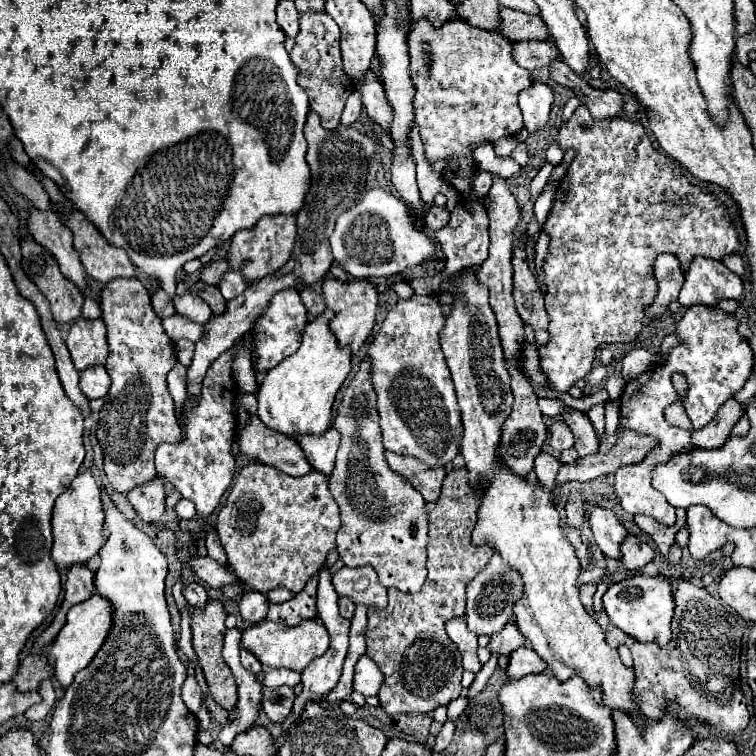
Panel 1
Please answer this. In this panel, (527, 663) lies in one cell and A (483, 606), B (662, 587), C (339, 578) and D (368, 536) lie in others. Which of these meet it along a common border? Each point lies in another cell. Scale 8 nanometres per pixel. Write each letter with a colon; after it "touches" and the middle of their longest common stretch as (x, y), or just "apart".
A: apart
B: apart
C: apart
D: apart

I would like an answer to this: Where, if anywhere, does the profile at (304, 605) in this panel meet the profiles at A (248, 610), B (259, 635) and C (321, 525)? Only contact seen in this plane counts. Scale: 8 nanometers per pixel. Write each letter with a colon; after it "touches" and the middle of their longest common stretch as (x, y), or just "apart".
A: touches (267, 612)
B: touches (292, 625)
C: touches (306, 583)

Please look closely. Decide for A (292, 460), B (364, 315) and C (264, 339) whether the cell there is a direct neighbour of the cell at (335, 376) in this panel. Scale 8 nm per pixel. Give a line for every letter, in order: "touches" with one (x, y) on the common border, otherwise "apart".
A: touches (272, 429)
B: touches (333, 332)
C: touches (294, 351)

